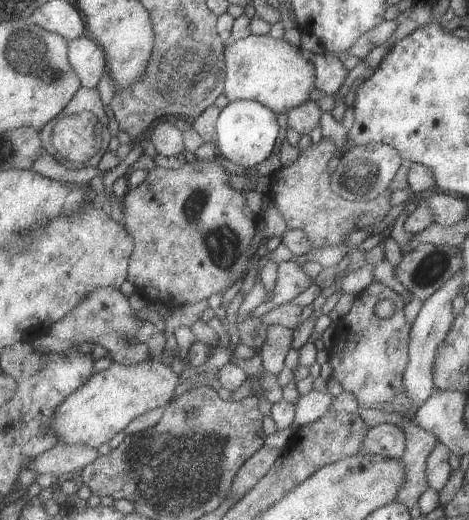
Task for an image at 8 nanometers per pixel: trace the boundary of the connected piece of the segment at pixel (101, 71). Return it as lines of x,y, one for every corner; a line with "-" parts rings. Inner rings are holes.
83,36
70,41
70,58
83,82
83,87
100,86
109,67
106,49
94,38

